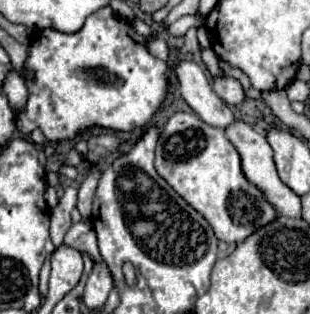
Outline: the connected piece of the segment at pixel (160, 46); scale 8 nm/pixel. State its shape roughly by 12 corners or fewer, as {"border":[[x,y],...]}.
{"border":[[161,38],[149,42],[149,50],[157,58],[167,60],[171,54],[169,44]]}

